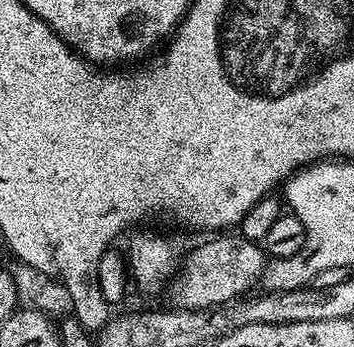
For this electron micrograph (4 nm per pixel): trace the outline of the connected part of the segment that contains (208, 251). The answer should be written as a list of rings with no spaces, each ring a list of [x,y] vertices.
[[[220,233],[209,239],[212,239],[209,243],[204,243],[201,247],[194,248],[189,255],[187,252],[183,256],[182,270],[171,280],[172,299],[177,303],[173,304],[177,308],[202,311],[223,307],[226,303],[239,300],[247,292],[244,291],[247,287],[252,287],[255,283],[257,286],[264,274],[266,256],[259,242],[244,239],[239,233]]]

